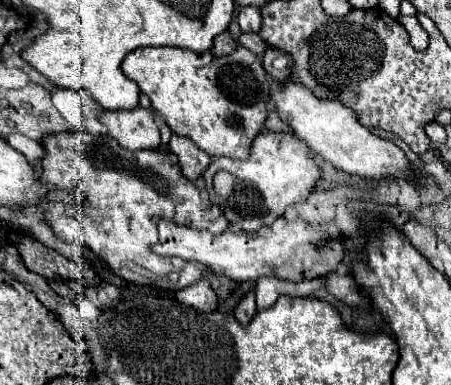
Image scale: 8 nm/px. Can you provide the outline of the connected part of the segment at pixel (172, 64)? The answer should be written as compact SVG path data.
M146 46L130 52L122 64L128 78L136 80L140 90L152 100L154 110L158 110L174 134L186 136L206 150L210 156L228 158L248 158L254 138L262 132L264 120L268 116L268 100L272 82L266 78L262 58L244 46L238 46L230 56L214 56L212 52L190 52L186 48L174 46Z

